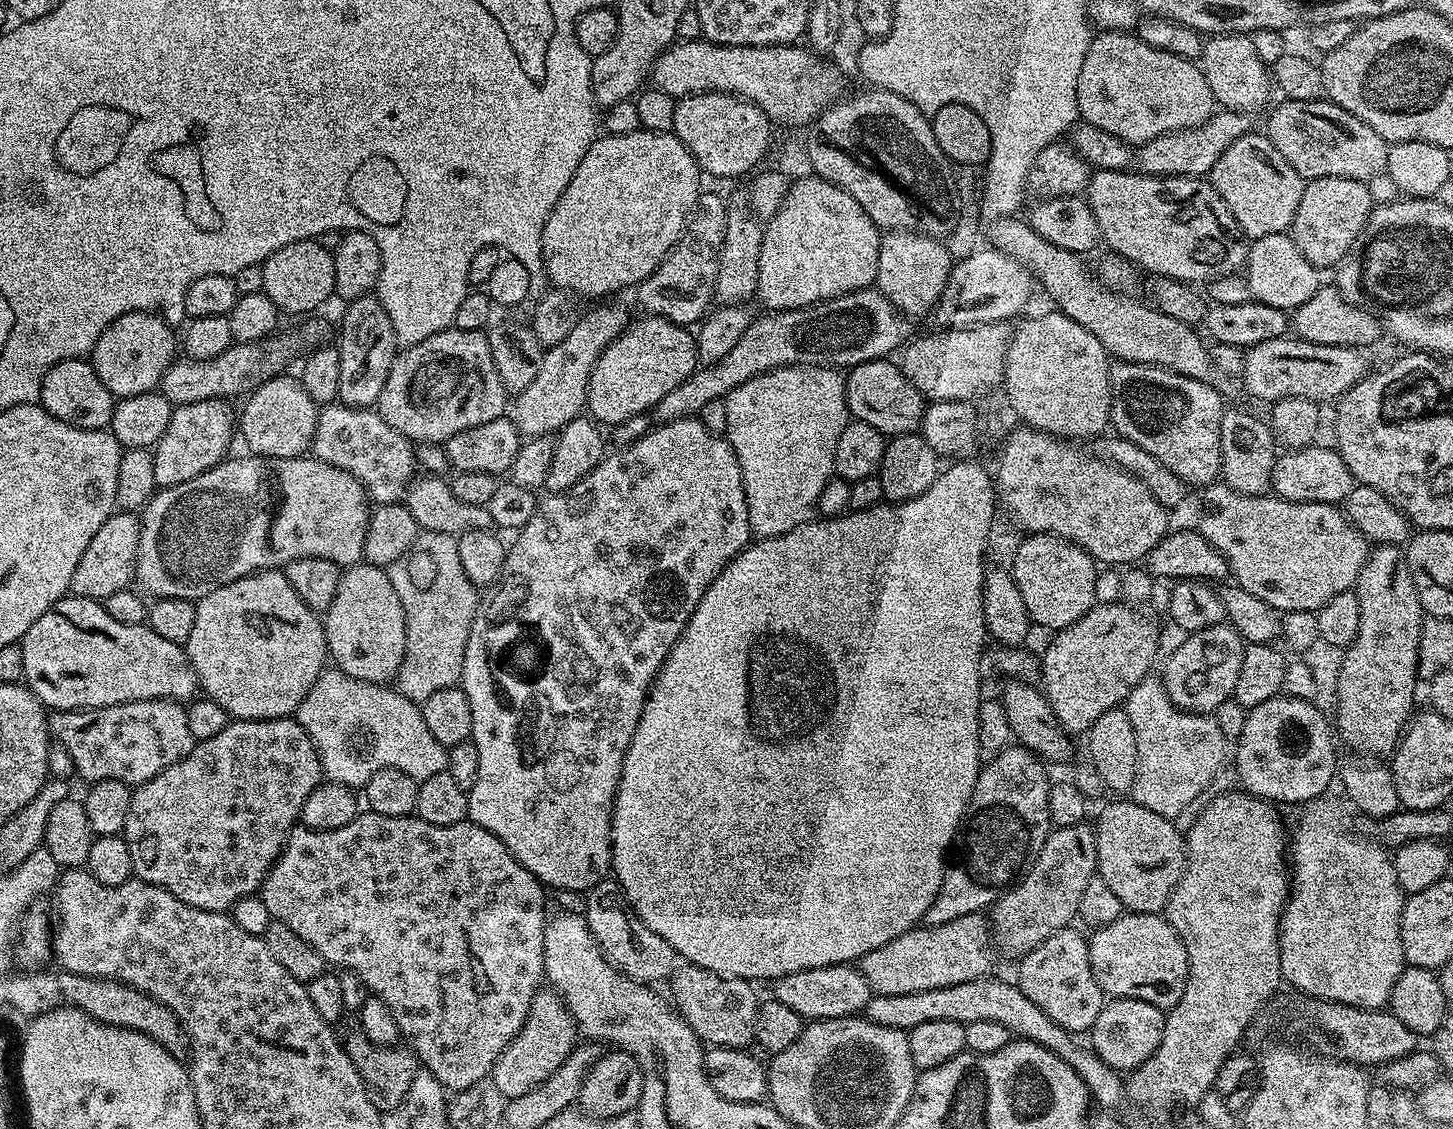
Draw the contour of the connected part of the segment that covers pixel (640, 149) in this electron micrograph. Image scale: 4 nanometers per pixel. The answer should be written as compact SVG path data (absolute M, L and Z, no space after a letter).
M638 131L634 134L622 134L621 136L601 135L586 150L586 158L578 162L578 170L574 170L574 178L570 178L570 186L562 190L562 198L554 206L550 218L546 218L546 226L542 230L542 250L544 251L542 263L548 271L551 283L558 288L565 288L567 292L574 292L581 298L587 296L608 296L611 292L620 292L623 288L631 289L639 286L668 257L668 251L678 243L684 233L684 226L692 214L692 207L696 205L696 199L700 197L702 185L700 185L702 169L696 160L686 150L686 146L672 132L646 132Z

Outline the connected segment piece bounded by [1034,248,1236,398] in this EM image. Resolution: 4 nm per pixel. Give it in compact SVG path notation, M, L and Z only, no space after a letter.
M1057 248L1051 254L1053 255L1053 264L1049 268L1035 269L1034 276L1039 287L1040 284L1044 287L1045 294L1056 303L1053 305L1059 311L1074 322L1078 322L1078 326L1090 330L1090 334L1094 334L1094 338L1098 338L1098 342L1102 342L1104 351L1108 353L1109 357L1125 364L1149 364L1155 368L1165 368L1176 372L1179 376L1189 376L1198 382L1209 384L1224 398L1235 394L1236 388L1232 385L1233 377L1213 362L1209 345L1207 343L1204 345L1200 341L1200 336L1196 333L1197 329L1193 325L1182 322L1178 318L1170 318L1170 314L1162 314L1151 303L1139 304L1138 301L1131 300L1128 296L1122 296L1104 284L1099 284L1088 273L1088 268L1084 265L1085 257L1081 253Z

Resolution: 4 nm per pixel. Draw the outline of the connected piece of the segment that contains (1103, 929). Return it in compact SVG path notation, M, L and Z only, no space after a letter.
M1128 912L1117 920L1097 927L1093 936L1087 937L1092 977L1105 994L1112 998L1127 998L1150 1002L1165 1010L1173 1008L1182 998L1182 990L1188 984L1188 959L1184 944L1163 915L1151 912Z

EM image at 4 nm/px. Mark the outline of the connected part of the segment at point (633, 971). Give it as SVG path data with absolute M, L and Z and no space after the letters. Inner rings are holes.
M605 878L593 888L587 889L586 910L583 917L588 926L588 933L592 935L592 941L604 955L604 961L621 976L649 986L656 986L659 980L667 981L671 977L672 970L678 963L675 950L663 942L636 944L629 909L618 895L617 885L611 879ZM628 916L630 921L628 921Z

